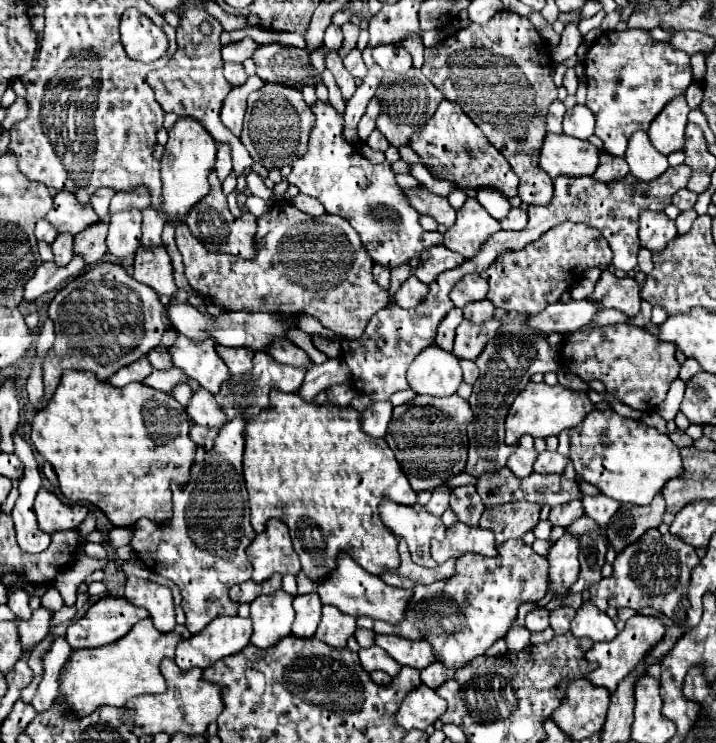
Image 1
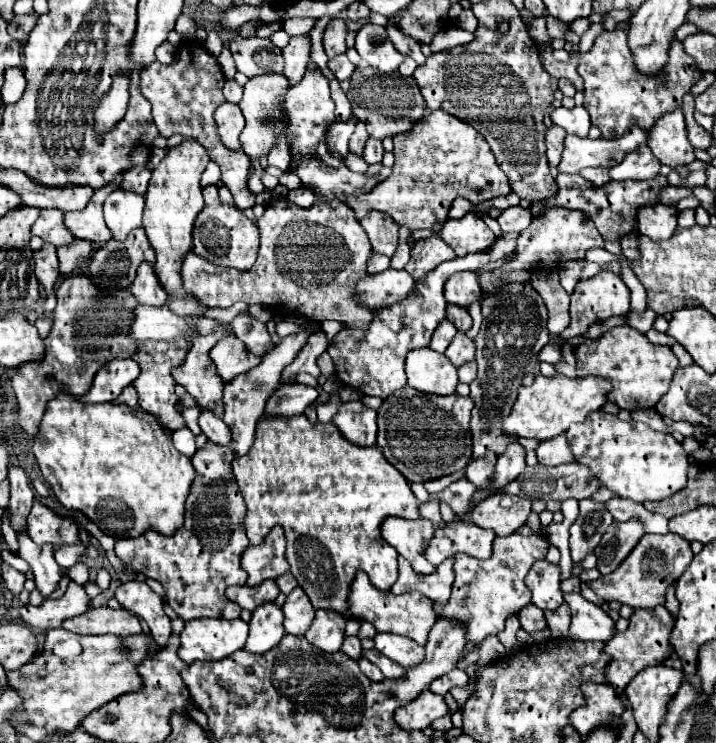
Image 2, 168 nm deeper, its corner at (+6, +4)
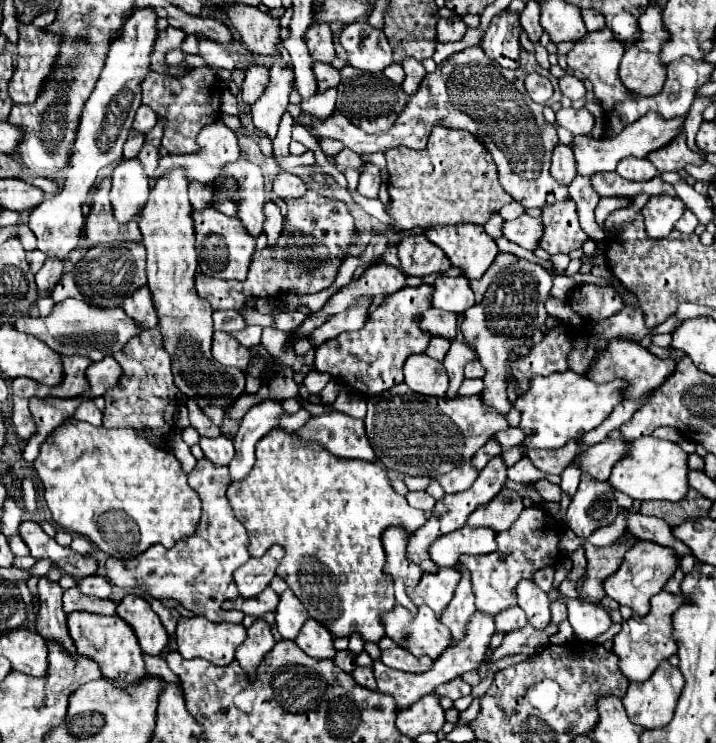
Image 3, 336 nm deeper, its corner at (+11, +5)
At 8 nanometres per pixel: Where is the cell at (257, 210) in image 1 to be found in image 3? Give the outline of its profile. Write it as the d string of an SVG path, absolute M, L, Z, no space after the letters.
M265 202L263 214L265 214L263 228L265 228L265 234L267 234L267 244L271 244L279 236L279 232L281 232L281 220L283 218L281 218L279 208L273 202Z

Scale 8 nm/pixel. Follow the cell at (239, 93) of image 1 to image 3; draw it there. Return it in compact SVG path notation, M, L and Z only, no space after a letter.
M219 118L219 122L209 122L209 126L203 126L203 130L197 136L197 144L199 144L199 152L197 154L185 154L185 156L164 156L159 160L159 166L151 178L151 184L155 184L157 178L165 176L167 170L181 166L187 170L187 178L189 182L197 180L201 184L211 184L217 176L223 164L227 162L235 162L239 158L239 144L237 144L237 134Z

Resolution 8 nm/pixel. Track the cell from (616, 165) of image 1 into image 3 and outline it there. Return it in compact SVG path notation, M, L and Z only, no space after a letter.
M575 176L573 182L569 184L569 196L577 204L577 214L579 214L581 228L589 234L589 238L595 240L595 242L605 240L607 238L605 230L601 230L595 224L595 214L593 212L595 212L595 206L599 202L599 194L595 192L595 188L591 184L591 178L589 176Z

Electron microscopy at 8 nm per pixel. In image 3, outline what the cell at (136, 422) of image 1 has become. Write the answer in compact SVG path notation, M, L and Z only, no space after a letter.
M67 418L41 444L33 468L45 486L45 500L53 520L63 530L89 538L99 550L113 558L133 558L157 542L171 548L177 540L195 532L201 516L199 496L187 484L187 474L179 460L171 452L149 444L147 438L139 436L131 426L105 428Z

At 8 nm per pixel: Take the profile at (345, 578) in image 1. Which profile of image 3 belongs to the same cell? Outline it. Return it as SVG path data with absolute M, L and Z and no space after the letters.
M403 606L381 614L385 634L407 648L413 656L431 656L433 660L451 644L449 628L443 626L429 606L419 606L417 616L413 616Z

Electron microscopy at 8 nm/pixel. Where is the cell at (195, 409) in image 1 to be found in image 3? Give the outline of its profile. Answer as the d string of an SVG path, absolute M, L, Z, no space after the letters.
M217 436L217 438L201 438L199 446L203 454L213 462L213 464L229 464L235 456L233 442L227 436Z

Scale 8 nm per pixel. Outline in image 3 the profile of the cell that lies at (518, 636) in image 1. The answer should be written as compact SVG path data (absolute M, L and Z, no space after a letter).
M381 638L379 642L379 648L381 648L381 662L389 668L395 668L395 670L403 670L403 672L425 672L431 668L431 658L425 658L421 656L415 658L413 654L409 654L405 648L397 646L391 638Z

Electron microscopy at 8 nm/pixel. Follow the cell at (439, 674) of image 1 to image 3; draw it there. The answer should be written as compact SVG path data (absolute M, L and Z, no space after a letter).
M455 678L453 682L445 682L445 684L437 686L435 694L437 694L437 696L447 696L447 698L451 698L451 700L457 700L457 698L461 698L461 696L471 694L471 686L469 686L467 682L463 682L461 678Z

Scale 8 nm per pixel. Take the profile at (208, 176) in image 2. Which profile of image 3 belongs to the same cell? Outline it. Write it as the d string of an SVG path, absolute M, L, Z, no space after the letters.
M191 182L189 184L189 198L191 198L191 204L193 208L201 210L201 208L207 208L211 202L213 202L213 192L215 192L215 186L199 186L199 182Z

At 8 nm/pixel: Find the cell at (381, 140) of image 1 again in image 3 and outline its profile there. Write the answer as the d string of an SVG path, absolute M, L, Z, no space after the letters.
M371 162L363 164L357 190L359 190L363 196L367 196L367 198L375 198L377 192L379 192L379 186L381 186L379 166L375 166L375 164L371 164Z

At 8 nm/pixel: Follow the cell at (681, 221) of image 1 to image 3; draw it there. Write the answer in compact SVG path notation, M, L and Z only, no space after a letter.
M685 210L685 214L677 220L677 226L675 226L675 228L677 228L679 232L683 232L683 234L691 234L697 224L699 224L697 216L695 216L691 210Z

